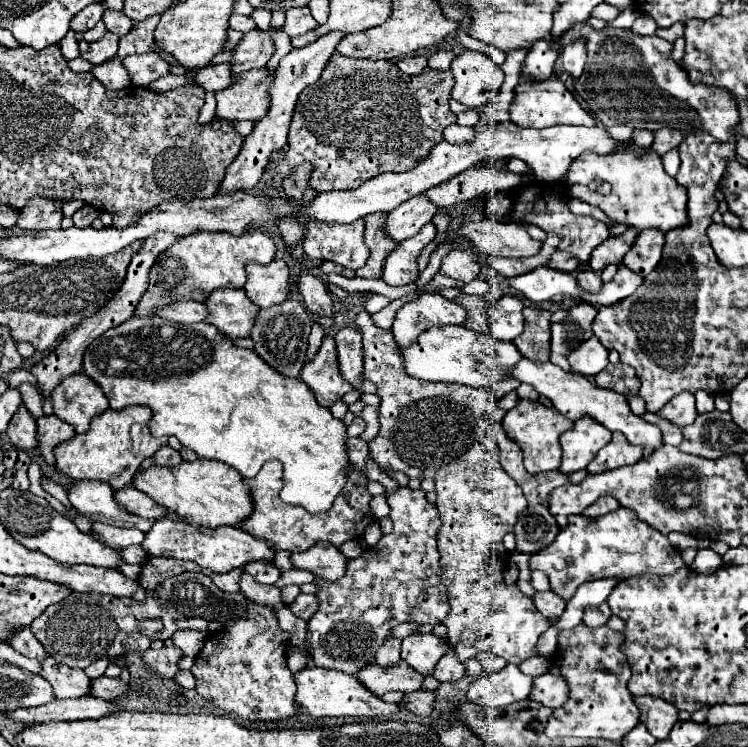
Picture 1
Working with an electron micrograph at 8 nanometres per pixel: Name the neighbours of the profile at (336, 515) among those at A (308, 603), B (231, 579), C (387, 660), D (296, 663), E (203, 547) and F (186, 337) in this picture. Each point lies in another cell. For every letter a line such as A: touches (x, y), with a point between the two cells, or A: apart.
A: apart
B: apart
C: apart
D: apart
E: touches (256, 537)
F: touches (283, 485)

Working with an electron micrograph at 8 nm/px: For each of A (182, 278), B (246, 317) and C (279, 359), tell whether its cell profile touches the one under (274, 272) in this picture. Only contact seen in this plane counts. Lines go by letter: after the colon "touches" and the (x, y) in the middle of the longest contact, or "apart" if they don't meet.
A: touches (255, 262)
B: touches (250, 299)
C: touches (274, 305)

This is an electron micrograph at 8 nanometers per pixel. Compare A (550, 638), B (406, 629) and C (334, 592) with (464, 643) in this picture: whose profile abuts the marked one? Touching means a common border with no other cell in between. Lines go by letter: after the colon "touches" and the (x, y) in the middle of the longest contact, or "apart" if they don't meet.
A: touches (540, 636)
B: apart
C: touches (440, 563)

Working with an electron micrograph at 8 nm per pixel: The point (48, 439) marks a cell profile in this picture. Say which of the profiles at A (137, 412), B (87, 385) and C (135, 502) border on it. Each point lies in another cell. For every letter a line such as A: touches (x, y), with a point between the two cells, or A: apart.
A: touches (59, 444)
B: touches (65, 421)
C: apart

